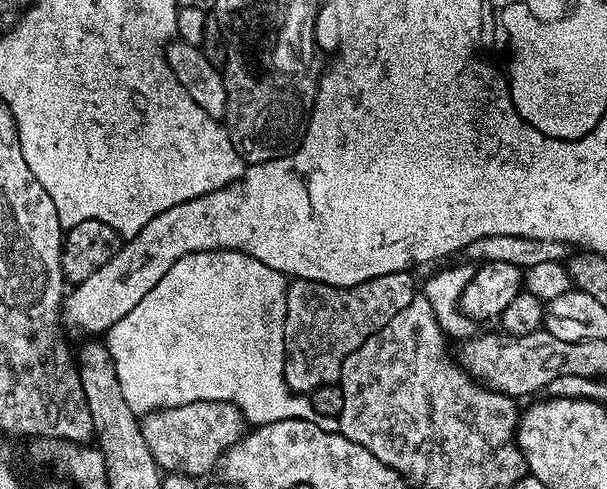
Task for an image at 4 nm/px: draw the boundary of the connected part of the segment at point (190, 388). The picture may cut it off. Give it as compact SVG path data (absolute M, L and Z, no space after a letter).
M240 251L207 252L202 261L210 268L208 287L202 289L210 291L210 305L204 307L206 313L196 313L194 309L188 313L182 311L182 315L208 315L210 327L218 327L214 335L210 331L210 335L202 339L204 343L200 343L200 349L198 343L194 343L194 349L188 349L184 357L182 349L176 353L170 345L158 345L156 333L146 331L142 321L134 317L127 317L120 326L114 324L106 333L106 346L126 405L143 417L161 407L182 405L182 401L193 403L198 397L198 401L232 402L252 425L272 423L272 417L280 417L280 421L301 419L316 423L323 431L339 432L339 419L314 413L311 398L289 391L284 379L284 322L289 276Z

